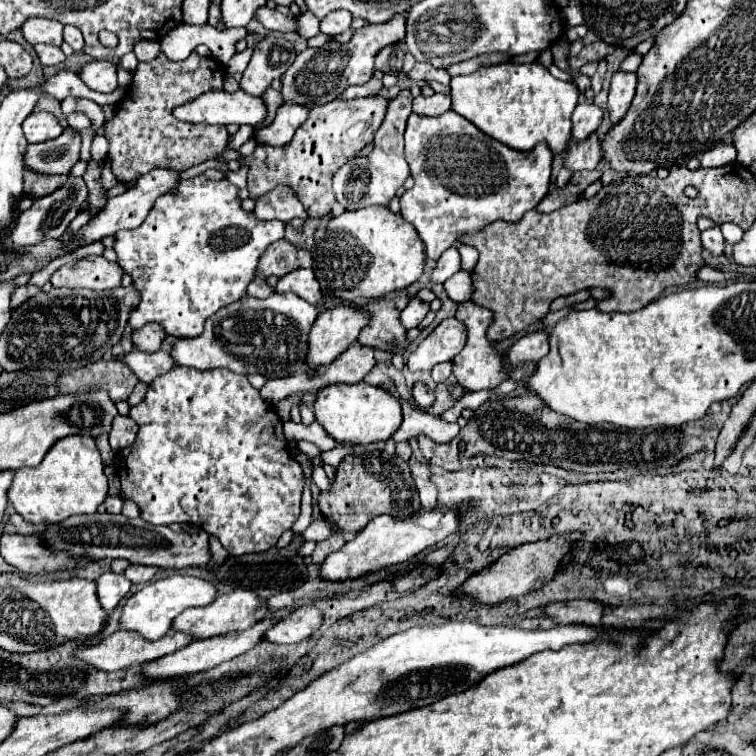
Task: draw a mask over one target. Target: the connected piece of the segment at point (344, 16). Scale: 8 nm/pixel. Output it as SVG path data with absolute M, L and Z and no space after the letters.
M334 10L320 22L320 30L322 34L342 34L350 30L350 22L352 14L348 10Z

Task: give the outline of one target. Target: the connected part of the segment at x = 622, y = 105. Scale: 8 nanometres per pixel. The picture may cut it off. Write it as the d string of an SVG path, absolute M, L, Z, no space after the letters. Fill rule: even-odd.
M616 72L612 76L612 86L608 96L608 116L612 124L618 124L626 116L634 92L636 92L636 74Z

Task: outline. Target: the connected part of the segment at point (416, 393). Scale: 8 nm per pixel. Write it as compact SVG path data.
M416 382L416 384L414 384L412 396L414 396L414 400L418 402L418 406L422 406L422 408L428 408L428 406L434 402L434 392L432 392L430 388L426 388L424 382Z

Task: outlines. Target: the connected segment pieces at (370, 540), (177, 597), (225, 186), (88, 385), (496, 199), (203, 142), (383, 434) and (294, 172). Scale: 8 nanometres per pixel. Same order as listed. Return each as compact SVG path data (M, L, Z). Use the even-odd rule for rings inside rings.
M436 508L436 510L420 510L404 520L392 516L376 516L372 518L354 540L346 542L340 550L326 556L326 560L318 568L318 578L328 582L346 582L366 578L380 570L388 570L394 564L402 564L428 546L444 540L458 528L458 512L450 508Z
M168 576L168 578L156 580L152 584L146 584L142 590L138 590L136 594L132 594L126 600L126 604L122 606L120 630L132 630L132 632L138 632L146 640L158 640L158 638L162 638L168 632L170 622L178 614L182 614L186 608L206 606L216 596L218 596L216 588L210 582L200 580L200 578L192 578L192 576Z
M200 174L180 180L176 194L168 192L160 196L140 228L116 232L114 236L116 262L132 276L132 286L140 292L140 302L128 318L130 330L138 330L148 322L158 322L174 338L200 336L208 316L246 294L246 286L254 278L258 258L272 242L280 238L284 238L284 224L280 220L264 222L252 212L242 210L238 188L230 184L228 178L208 180L204 174Z
M100 360L88 364L86 368L60 374L58 392L78 394L78 392L92 392L96 388L104 388L106 392L110 392L112 402L126 400L136 386L136 376L128 370L130 368L124 368L120 360Z
M452 110L440 116L420 116L412 112L406 128L404 154L410 174L414 176L414 186L400 196L400 206L404 220L416 228L420 240L424 242L424 250L430 260L438 260L462 232L478 232L492 220L520 220L528 210L536 208L550 188L552 152L548 146L538 144L530 152L514 152L502 142L480 132L472 122Z
M196 52L188 56L182 62L170 62L164 54L154 58L152 62L142 62L138 64L138 70L134 72L134 84L124 96L124 100L116 106L116 114L112 120L106 122L106 136L110 140L110 152L108 156L112 158L112 172L118 180L122 182L132 182L140 178L142 174L154 170L154 168L176 168L176 170L186 170L190 166L196 166L200 162L206 162L214 158L218 152L224 150L228 144L228 132L226 128L198 128L198 124L190 122L178 122L172 116L172 108L186 104L194 100L196 96L210 92L210 90L222 90L222 80L224 80L224 66L216 62L214 58L202 58Z
M366 382L330 384L322 388L314 402L314 416L316 416L316 422L320 422L322 428L338 444L372 444L378 440L388 440L402 424L398 398Z
M382 96L356 98L356 100L332 100L310 110L308 120L296 130L294 138L280 146L258 144L250 158L242 158L248 164L248 192L252 200L258 200L268 190L278 184L294 188L298 200L306 208L310 218L322 218L330 214L336 198L332 192L332 176L340 170L344 162L354 160L354 156L372 142L374 132L380 128L386 114L388 100Z

